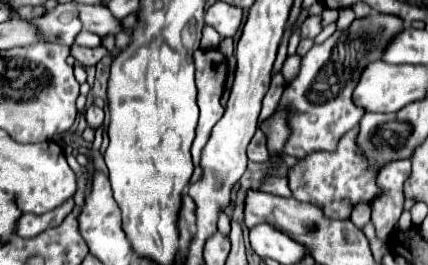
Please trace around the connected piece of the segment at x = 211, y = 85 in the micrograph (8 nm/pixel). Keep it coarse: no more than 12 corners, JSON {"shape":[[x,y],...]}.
{"shape":[[218,48],[194,52],[198,108],[194,166],[224,114],[228,62]]}

